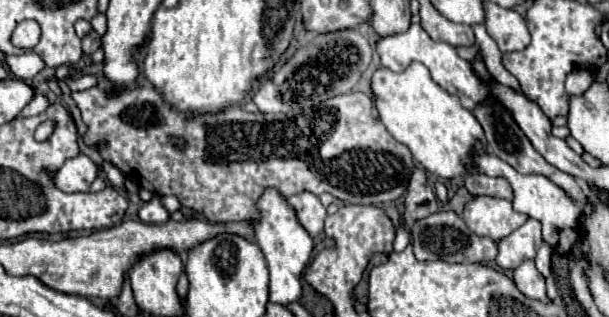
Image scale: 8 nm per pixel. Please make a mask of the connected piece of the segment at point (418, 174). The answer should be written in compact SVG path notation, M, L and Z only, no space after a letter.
M416 167L410 177L404 205L406 205L406 213L404 213L406 229L410 229L410 223L414 223L414 219L422 219L438 209L436 195L426 183L426 171L422 167Z

